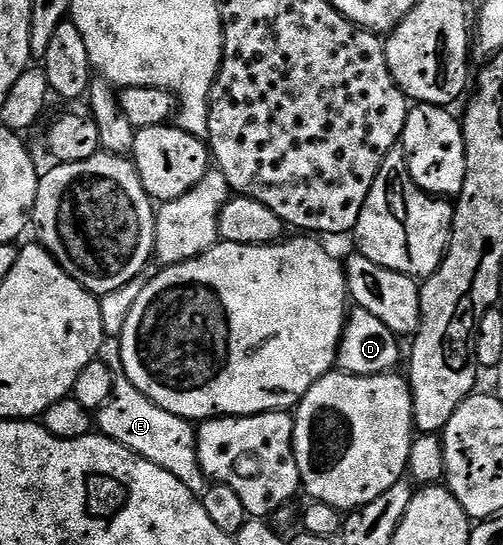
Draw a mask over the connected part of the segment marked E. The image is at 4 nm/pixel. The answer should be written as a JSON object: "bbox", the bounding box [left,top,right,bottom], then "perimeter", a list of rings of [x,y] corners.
{"bbox":[97,338,209,491],"perimeter":[[[104,338],[98,358],[105,365],[109,365],[115,375],[113,393],[97,412],[98,434],[125,445],[125,449],[153,461],[153,465],[161,465],[165,473],[173,473],[173,477],[177,477],[177,481],[181,481],[181,485],[185,485],[190,491],[206,491],[209,480],[201,469],[196,428],[188,420],[169,413],[169,409],[161,409],[161,405],[145,397],[145,393],[141,393],[141,389],[137,389],[137,385],[129,381],[129,377],[123,374],[118,338]]]}

